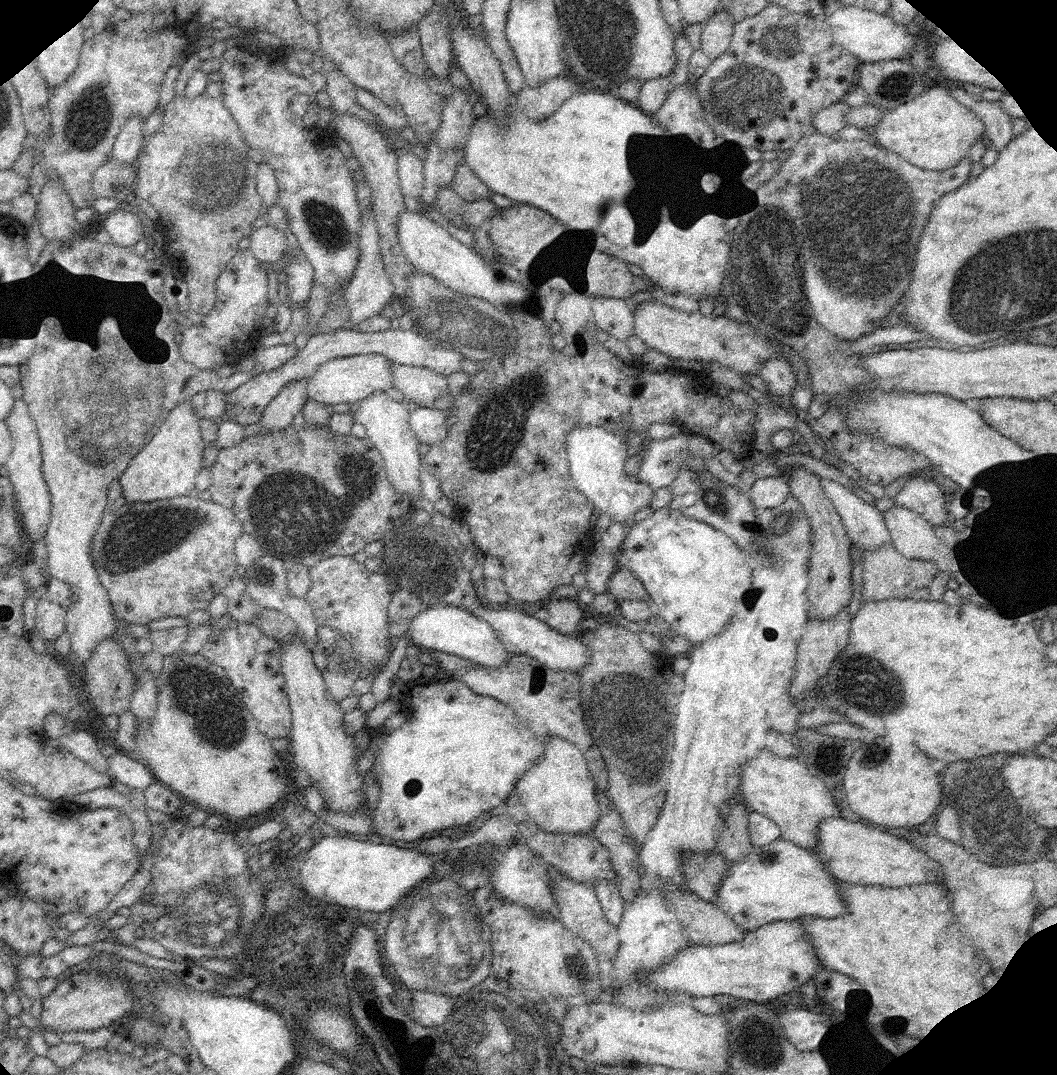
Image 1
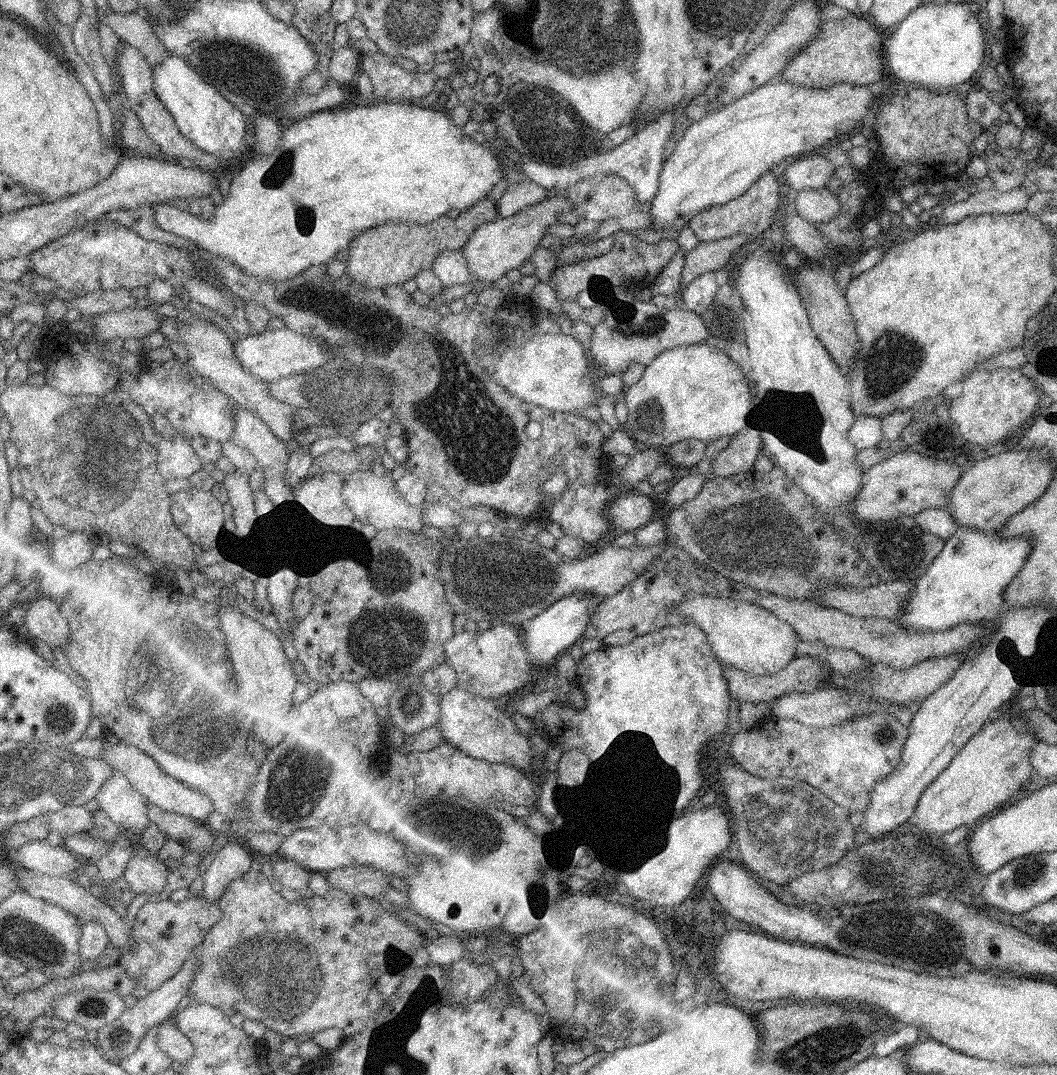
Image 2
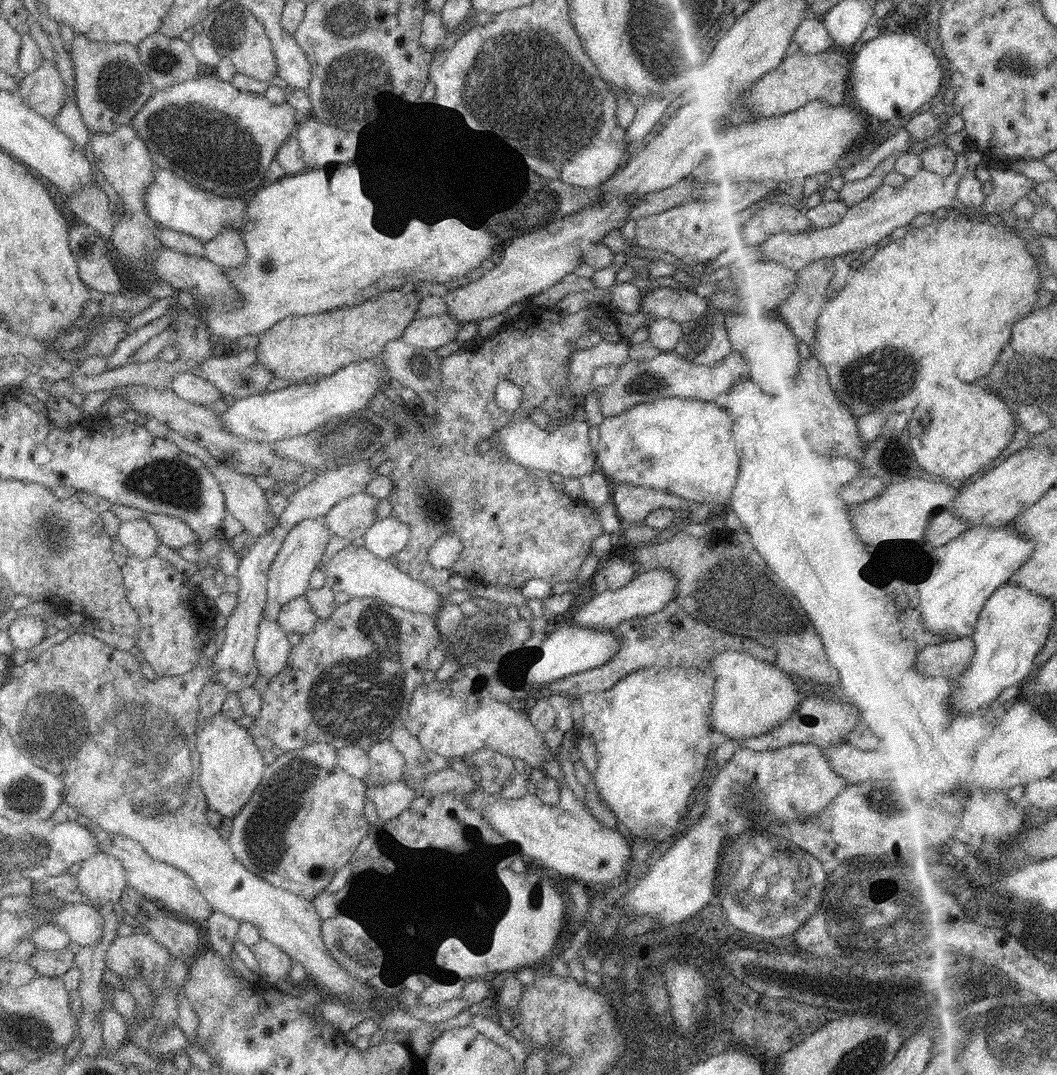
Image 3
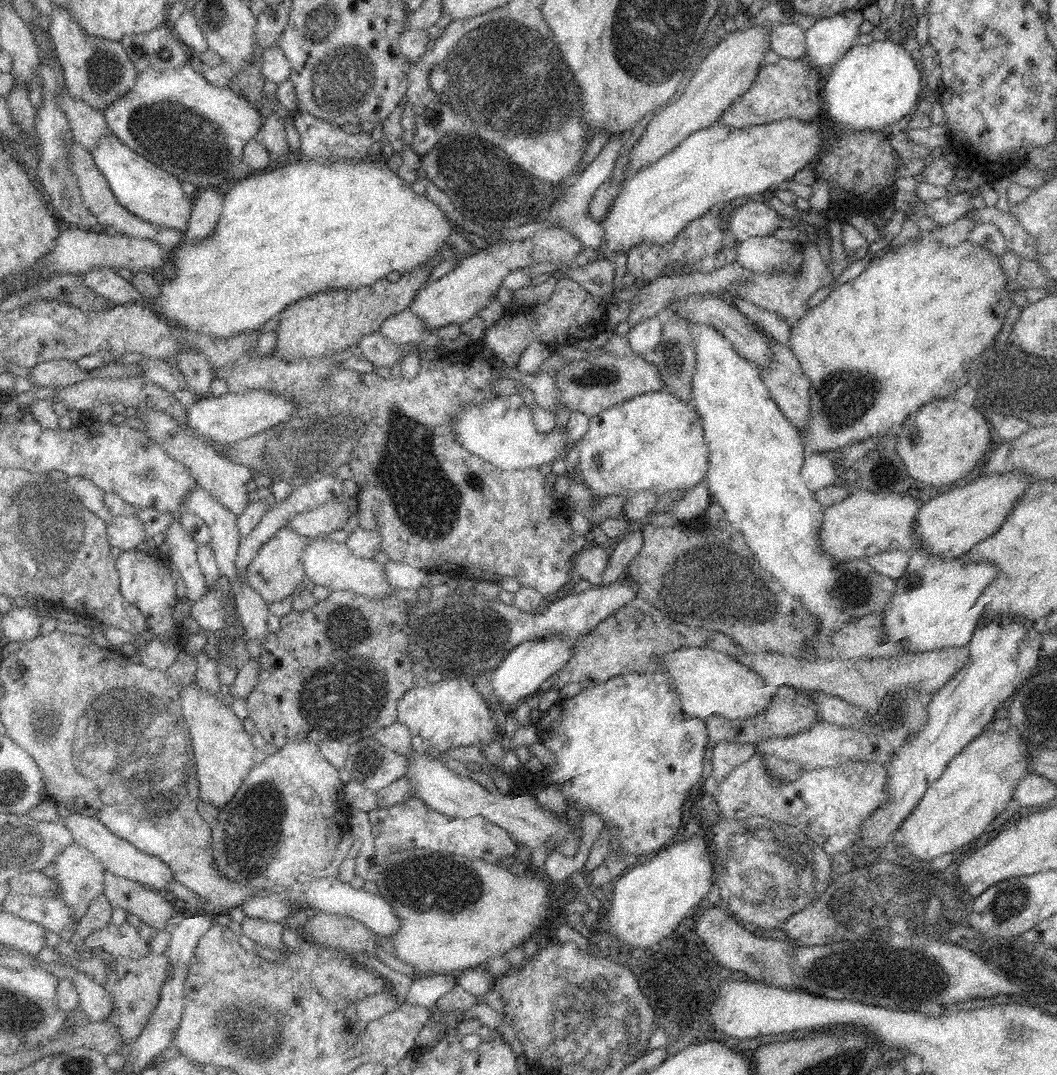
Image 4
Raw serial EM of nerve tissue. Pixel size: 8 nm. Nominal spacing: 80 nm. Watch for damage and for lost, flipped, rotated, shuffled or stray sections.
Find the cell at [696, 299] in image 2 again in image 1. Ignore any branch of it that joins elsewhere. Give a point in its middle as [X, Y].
[769, 492]

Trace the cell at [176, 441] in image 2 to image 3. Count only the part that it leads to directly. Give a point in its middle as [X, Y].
[138, 537]

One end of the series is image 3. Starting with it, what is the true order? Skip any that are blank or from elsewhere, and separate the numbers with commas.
3, 1, 4, 2

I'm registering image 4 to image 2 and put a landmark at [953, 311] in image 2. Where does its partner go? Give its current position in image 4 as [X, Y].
[893, 349]

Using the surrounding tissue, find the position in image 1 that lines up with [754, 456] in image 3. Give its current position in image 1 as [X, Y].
[745, 643]

